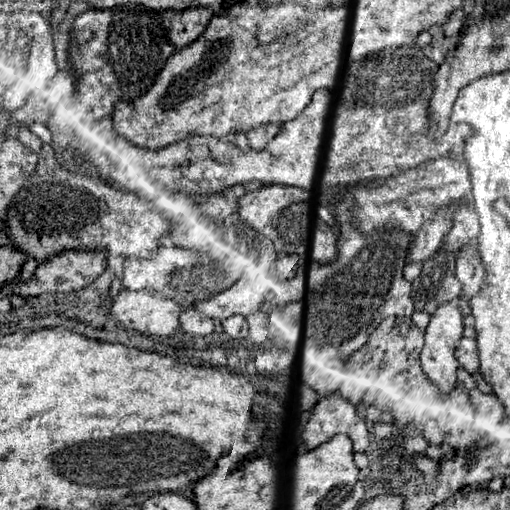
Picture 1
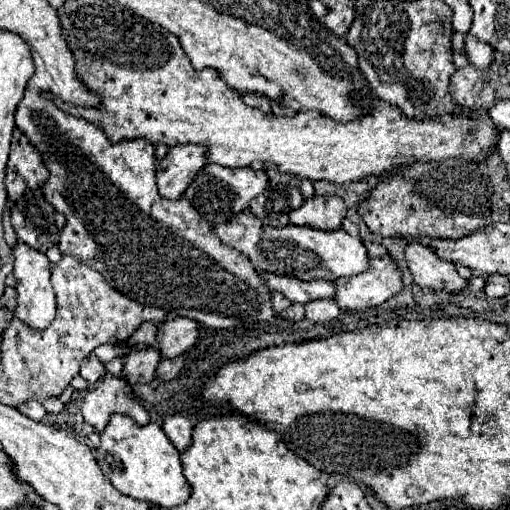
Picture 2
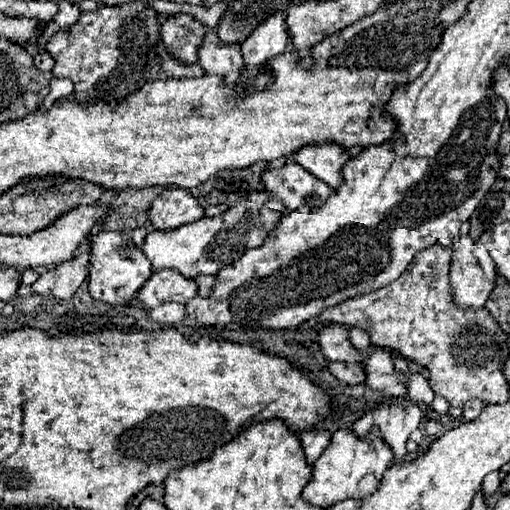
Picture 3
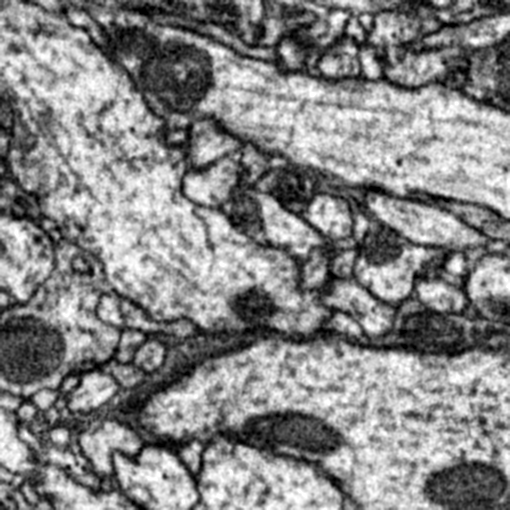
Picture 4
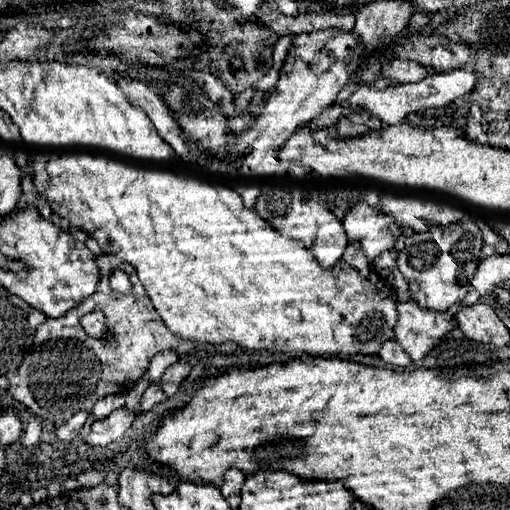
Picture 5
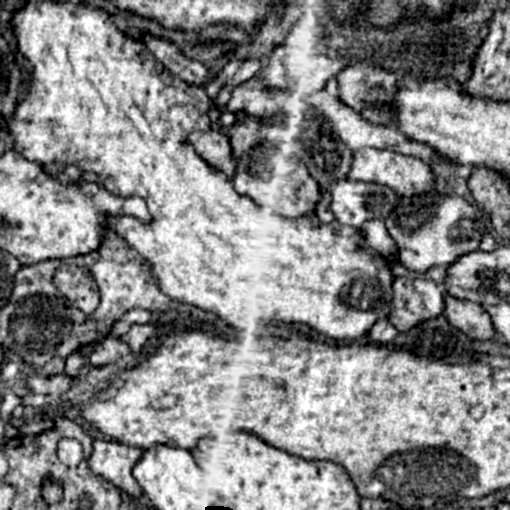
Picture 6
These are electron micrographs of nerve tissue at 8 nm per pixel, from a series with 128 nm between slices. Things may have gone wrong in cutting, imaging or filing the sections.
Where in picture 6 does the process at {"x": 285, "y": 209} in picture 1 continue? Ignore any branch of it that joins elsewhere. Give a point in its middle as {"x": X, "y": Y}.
{"x": 214, "y": 148}

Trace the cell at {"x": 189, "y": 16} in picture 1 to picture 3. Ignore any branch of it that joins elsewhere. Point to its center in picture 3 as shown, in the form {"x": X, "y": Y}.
{"x": 180, "y": 35}

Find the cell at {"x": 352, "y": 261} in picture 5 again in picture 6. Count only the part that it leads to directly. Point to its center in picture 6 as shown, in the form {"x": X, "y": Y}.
{"x": 323, "y": 210}

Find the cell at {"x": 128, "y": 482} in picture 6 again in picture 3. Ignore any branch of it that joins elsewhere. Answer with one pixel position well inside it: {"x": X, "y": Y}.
{"x": 395, "y": 423}

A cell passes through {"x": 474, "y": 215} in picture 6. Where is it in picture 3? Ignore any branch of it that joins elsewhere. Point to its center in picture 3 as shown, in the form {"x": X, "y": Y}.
{"x": 116, "y": 268}

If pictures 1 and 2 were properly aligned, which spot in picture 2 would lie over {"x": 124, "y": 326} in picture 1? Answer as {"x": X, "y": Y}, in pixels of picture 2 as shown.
{"x": 376, "y": 309}

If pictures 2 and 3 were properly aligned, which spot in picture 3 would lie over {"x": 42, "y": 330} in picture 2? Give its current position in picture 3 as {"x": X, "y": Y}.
{"x": 457, "y": 327}

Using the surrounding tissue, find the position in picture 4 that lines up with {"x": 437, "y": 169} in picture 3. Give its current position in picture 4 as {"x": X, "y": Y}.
{"x": 82, "y": 166}

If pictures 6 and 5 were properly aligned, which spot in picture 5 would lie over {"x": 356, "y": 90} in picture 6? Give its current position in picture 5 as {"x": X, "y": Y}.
{"x": 347, "y": 155}

